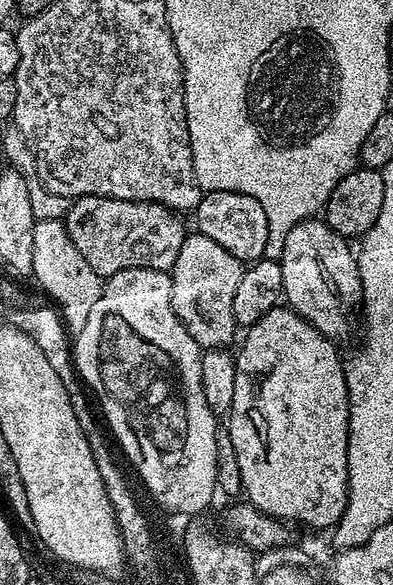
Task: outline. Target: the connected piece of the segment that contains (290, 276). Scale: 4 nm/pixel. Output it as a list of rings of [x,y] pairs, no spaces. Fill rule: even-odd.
[[[320,218],[305,219],[283,243],[280,257],[283,269],[283,299],[299,317],[303,317],[319,333],[334,341],[340,335],[353,331],[353,322],[358,322],[359,308],[363,303],[361,278],[357,268],[357,256],[350,240],[331,230]]]

